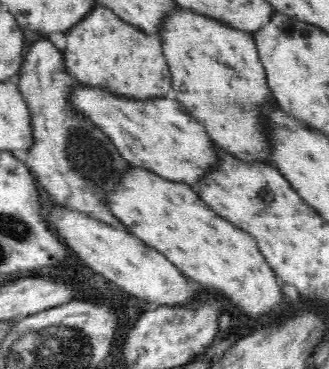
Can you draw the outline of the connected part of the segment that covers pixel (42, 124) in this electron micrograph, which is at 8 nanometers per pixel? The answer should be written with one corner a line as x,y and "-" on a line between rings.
41,38
29,46
18,87
29,103
35,145
23,158
32,176
53,196
57,206
128,232
127,225
110,208
109,196
123,186
123,178
133,170
133,166
121,156
113,139
73,105
71,98
79,84
68,73
65,55
51,38

